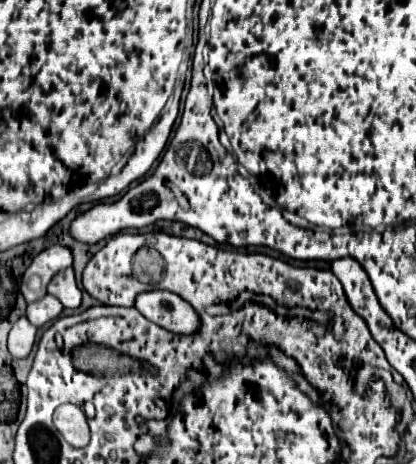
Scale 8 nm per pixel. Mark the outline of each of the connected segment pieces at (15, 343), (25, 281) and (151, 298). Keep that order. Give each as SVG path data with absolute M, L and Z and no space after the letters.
M20 318L8 334L8 352L14 358L26 358L32 352L34 340L36 340L36 328L26 318Z
M50 246L42 250L22 276L22 294L26 302L36 302L46 296L46 286L54 274L72 266L72 254L64 246Z
M150 290L138 294L134 308L150 322L176 334L192 334L200 326L194 308L178 294L168 290Z

